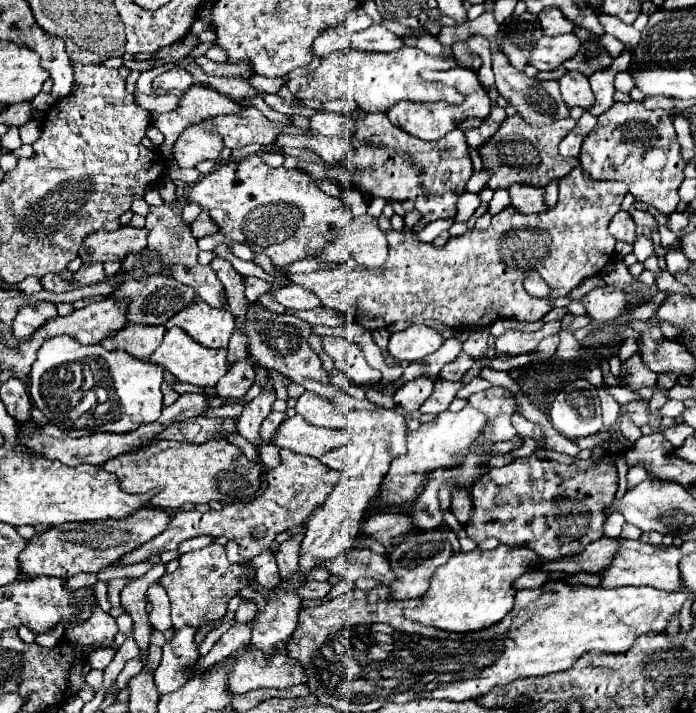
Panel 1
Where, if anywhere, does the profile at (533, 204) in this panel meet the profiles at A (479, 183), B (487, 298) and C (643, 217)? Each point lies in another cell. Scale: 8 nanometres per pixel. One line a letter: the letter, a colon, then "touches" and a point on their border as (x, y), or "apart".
A: apart
B: touches (529, 213)
C: apart

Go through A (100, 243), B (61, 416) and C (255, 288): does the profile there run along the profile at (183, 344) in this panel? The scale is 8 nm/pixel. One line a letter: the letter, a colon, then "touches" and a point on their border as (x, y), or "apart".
A: apart
B: touches (156, 364)
C: apart

